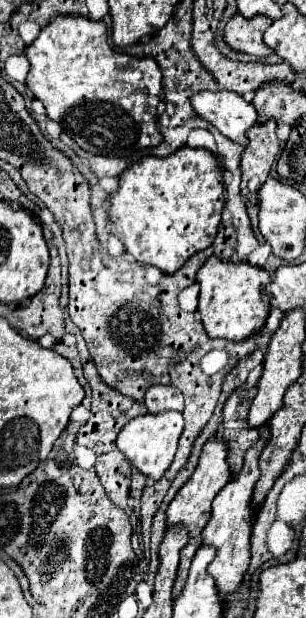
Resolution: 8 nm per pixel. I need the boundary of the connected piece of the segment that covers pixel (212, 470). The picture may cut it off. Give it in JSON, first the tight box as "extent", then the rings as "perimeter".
{"extent":[166,437,230,599],"perimeter":[[[212,437],[204,449],[202,449],[202,455],[200,455],[200,461],[198,461],[198,467],[196,471],[192,473],[192,477],[182,485],[182,489],[176,493],[176,497],[172,499],[172,503],[168,505],[168,511],[166,511],[166,523],[168,527],[176,527],[176,525],[182,525],[188,529],[188,545],[180,551],[180,567],[178,567],[178,577],[176,577],[176,583],[174,583],[174,591],[172,591],[172,599],[176,599],[182,591],[184,591],[184,583],[186,583],[186,577],[188,577],[188,569],[190,569],[190,563],[192,563],[192,557],[196,553],[196,549],[200,547],[200,531],[204,529],[204,525],[208,523],[210,519],[210,505],[212,505],[212,499],[216,497],[216,493],[224,487],[224,483],[230,481],[230,469],[228,469],[228,463],[226,463],[226,447],[224,443],[218,439],[218,437]]]}

